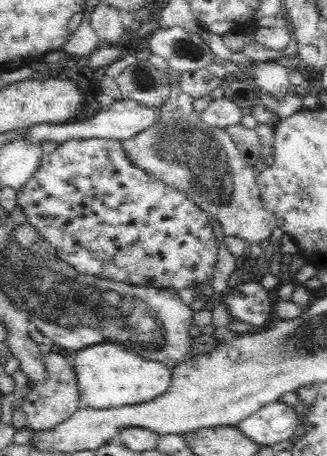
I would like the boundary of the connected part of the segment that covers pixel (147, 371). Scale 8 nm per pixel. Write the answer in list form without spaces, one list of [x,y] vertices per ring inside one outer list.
[[[100,343],[78,350],[73,354],[73,364],[82,406],[96,410],[150,403],[166,394],[173,380],[171,369],[163,363],[144,359],[129,348],[112,343]]]

